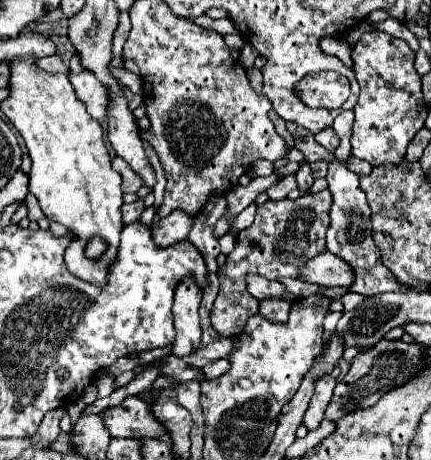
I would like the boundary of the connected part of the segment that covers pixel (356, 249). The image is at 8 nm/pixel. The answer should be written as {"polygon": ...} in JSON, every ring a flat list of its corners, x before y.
{"polygon":[[341,111,333,123,333,129,339,133,341,137,341,145,337,147,335,155,337,161,333,161,329,165,329,173,327,173,327,183,329,183,329,191,333,193,333,207,331,207,331,223,327,229,327,251,349,261,349,265,353,265,353,285,349,285,347,289,353,293,361,293,365,297,373,297,385,291,411,291,405,289,403,285,397,283,397,279,393,277,393,273,389,273,389,269,385,265,381,265,381,257,379,257,379,249,373,243,371,237,371,209,367,205,367,197,359,187,359,175,355,175,353,171,347,169,345,161,351,157,351,145,349,145,349,137,351,137,351,125,353,125,353,111]]}

